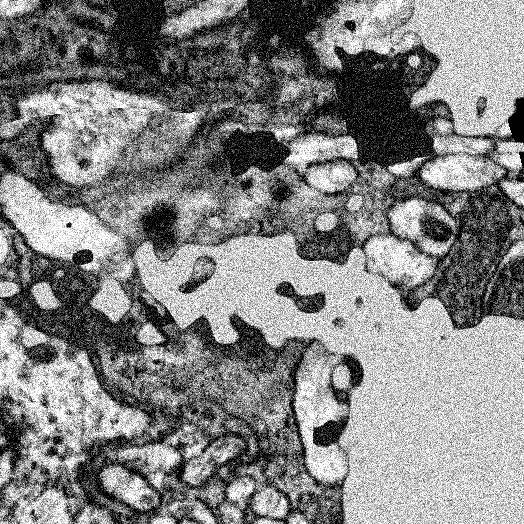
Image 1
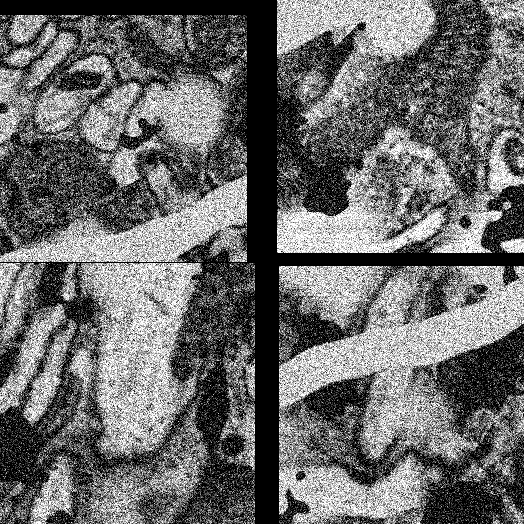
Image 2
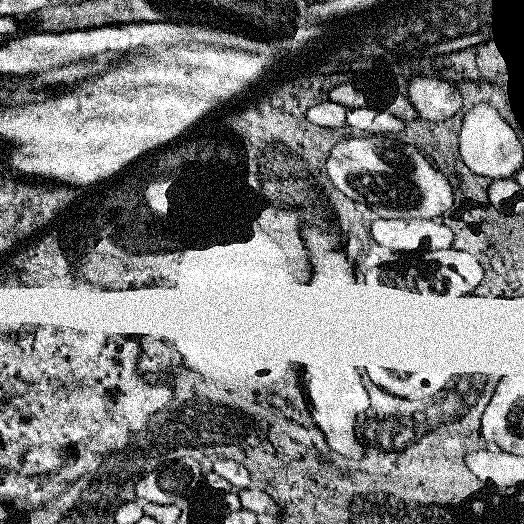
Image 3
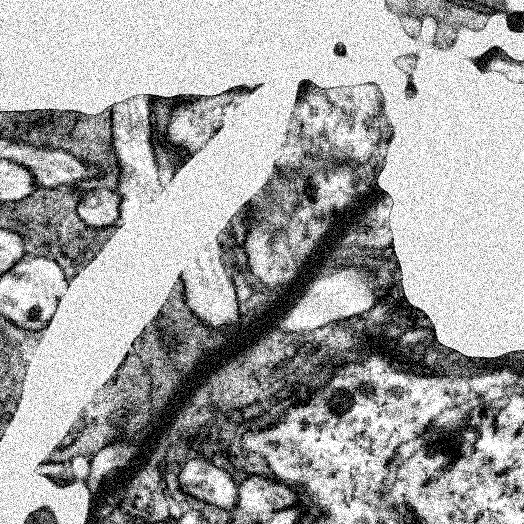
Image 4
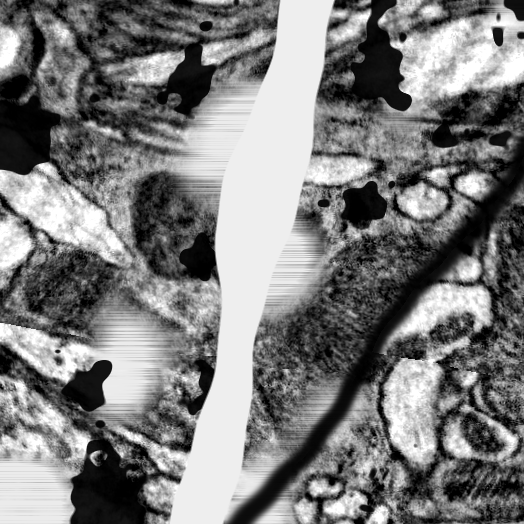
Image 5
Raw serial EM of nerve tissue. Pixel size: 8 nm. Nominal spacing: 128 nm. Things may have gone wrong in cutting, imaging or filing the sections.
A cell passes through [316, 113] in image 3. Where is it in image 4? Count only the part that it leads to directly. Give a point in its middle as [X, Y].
[99, 208]

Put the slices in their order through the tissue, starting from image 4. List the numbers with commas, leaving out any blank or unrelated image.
4, 1, 5, 2, 3

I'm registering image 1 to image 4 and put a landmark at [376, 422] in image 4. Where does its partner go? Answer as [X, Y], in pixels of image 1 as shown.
[65, 384]

